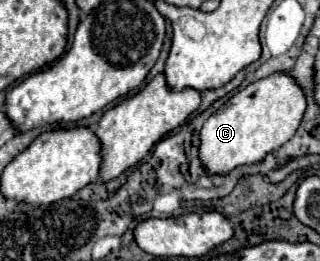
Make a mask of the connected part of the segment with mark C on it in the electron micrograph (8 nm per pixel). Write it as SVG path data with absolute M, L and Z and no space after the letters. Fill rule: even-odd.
M274 73L266 79L250 83L244 91L238 91L232 99L228 99L202 125L198 147L202 167L208 175L226 175L240 165L262 161L296 133L304 111L304 93L296 87L296 83L292 83L288 73Z

